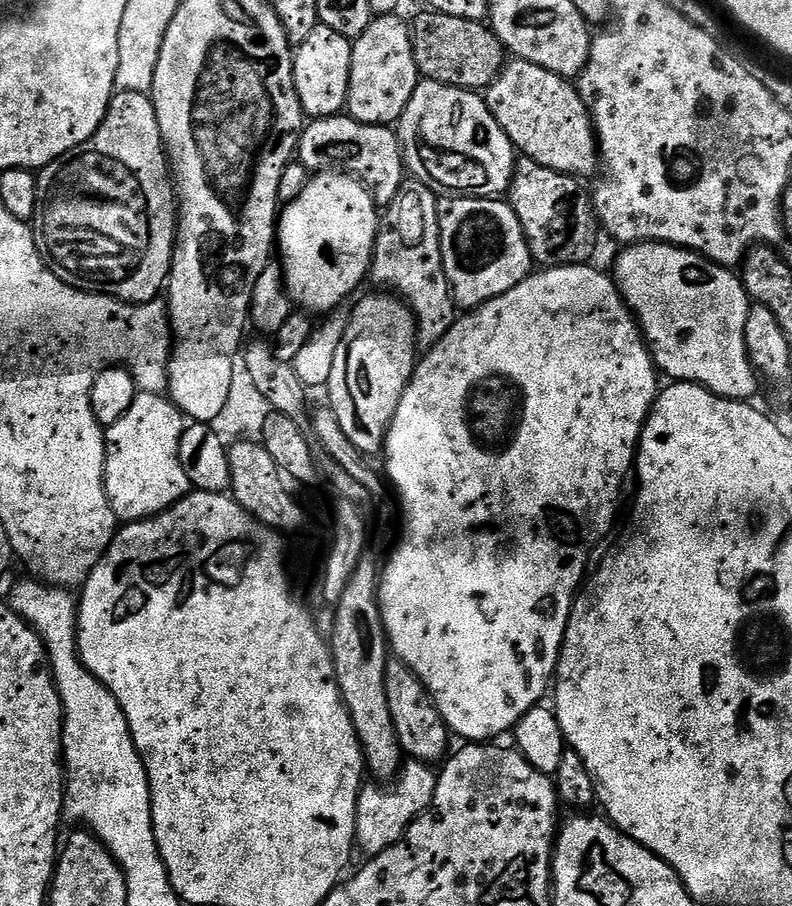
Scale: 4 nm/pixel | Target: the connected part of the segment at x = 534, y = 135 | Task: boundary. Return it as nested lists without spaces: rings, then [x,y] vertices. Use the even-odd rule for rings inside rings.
[[[512,58],[486,89],[486,103],[517,153],[538,162],[541,168],[567,172],[569,176],[597,175],[601,163],[596,130],[575,83],[534,66],[534,62]]]

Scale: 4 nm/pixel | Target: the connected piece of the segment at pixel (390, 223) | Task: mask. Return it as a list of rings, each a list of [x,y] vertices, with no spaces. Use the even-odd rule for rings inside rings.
[[[415,178],[405,179],[403,186],[394,194],[394,202],[383,209],[380,218],[380,229],[376,235],[376,245],[372,251],[370,269],[371,283],[381,284],[381,289],[391,290],[397,297],[403,298],[412,315],[416,318],[416,338],[421,349],[433,348],[445,334],[449,332],[458,319],[456,301],[452,299],[452,288],[446,278],[446,270],[442,262],[442,246],[440,245],[440,214],[436,208],[437,193],[429,190],[428,185]]]

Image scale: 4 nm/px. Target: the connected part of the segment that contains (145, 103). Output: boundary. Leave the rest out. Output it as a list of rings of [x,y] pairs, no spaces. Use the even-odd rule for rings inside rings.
[[[117,91],[115,95],[113,95],[110,106],[108,107],[107,114],[105,114],[102,118],[102,122],[98,126],[98,130],[94,130],[92,137],[86,142],[82,142],[82,146],[78,146],[74,150],[70,150],[66,154],[62,154],[58,159],[56,159],[54,162],[50,162],[48,165],[52,167],[52,180],[50,180],[50,184],[46,182],[44,186],[42,186],[42,182],[36,182],[36,209],[34,210],[34,214],[32,215],[30,221],[32,237],[36,243],[36,249],[39,250],[40,256],[44,259],[45,266],[47,266],[48,269],[50,269],[52,273],[58,277],[59,280],[66,282],[66,286],[74,286],[83,292],[97,292],[98,295],[102,297],[118,294],[118,300],[122,299],[124,294],[140,294],[140,298],[151,298],[151,300],[157,299],[157,297],[159,297],[161,293],[165,291],[168,282],[168,272],[172,268],[172,252],[174,249],[176,249],[176,229],[178,227],[178,197],[176,195],[174,181],[170,175],[170,165],[168,163],[168,157],[164,151],[164,139],[160,133],[160,127],[158,126],[158,114],[156,113],[155,106],[152,105],[151,95],[146,92]]]

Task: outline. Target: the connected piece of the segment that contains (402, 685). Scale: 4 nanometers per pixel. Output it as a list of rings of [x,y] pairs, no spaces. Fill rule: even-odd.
[[[395,658],[389,659],[386,666],[386,702],[390,702],[390,718],[394,718],[394,730],[398,734],[400,751],[405,757],[435,765],[449,755],[450,733],[444,725],[438,706],[425,690],[418,674],[414,674],[402,661]]]

